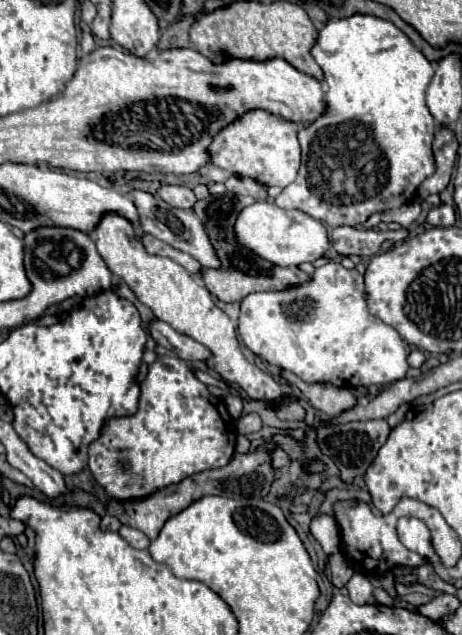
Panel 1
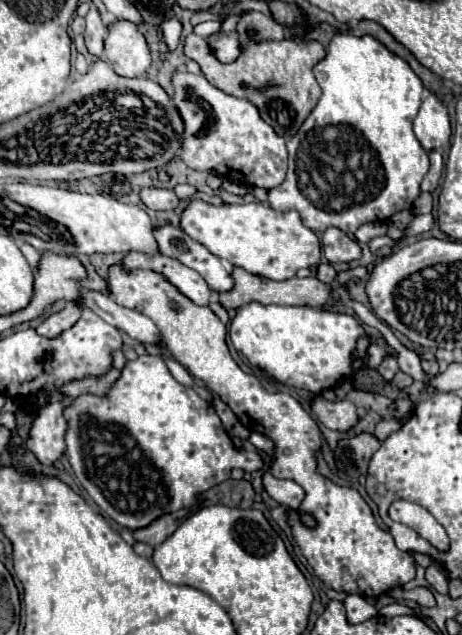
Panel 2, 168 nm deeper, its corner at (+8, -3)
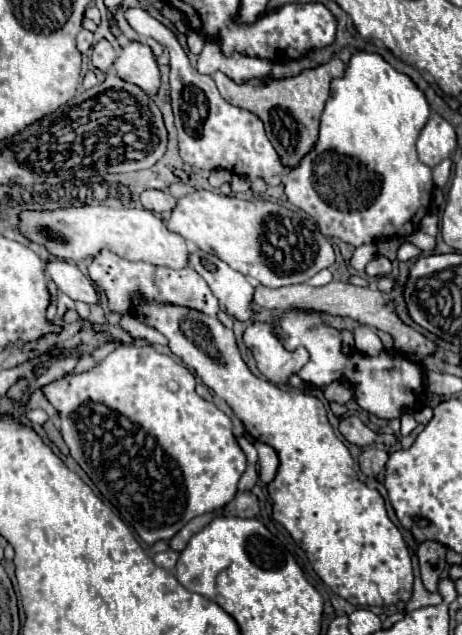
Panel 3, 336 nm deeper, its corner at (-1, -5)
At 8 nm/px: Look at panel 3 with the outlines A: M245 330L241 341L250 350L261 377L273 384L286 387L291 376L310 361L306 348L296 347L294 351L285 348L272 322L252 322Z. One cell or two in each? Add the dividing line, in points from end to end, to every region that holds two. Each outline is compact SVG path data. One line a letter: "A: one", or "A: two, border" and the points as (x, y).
A: one

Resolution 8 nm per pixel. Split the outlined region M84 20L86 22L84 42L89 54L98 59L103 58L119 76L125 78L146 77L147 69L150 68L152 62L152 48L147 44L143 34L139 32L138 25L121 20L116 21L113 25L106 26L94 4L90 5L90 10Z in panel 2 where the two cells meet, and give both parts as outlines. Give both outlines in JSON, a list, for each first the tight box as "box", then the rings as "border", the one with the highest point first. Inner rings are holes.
[{"box":[84,4,108,59],"border":[[[94,4],[90,5],[90,10],[84,20],[86,22],[84,42],[88,53],[102,59],[104,57],[104,41],[106,35],[108,35],[108,27],[102,21],[98,8]]]},{"box":[104,20,152,78],"border":[[[126,20],[116,21],[108,25],[108,35],[104,41],[104,61],[107,61],[115,74],[125,78],[146,77],[147,69],[152,62],[152,48],[147,44],[145,37],[139,32],[138,25]]]}]

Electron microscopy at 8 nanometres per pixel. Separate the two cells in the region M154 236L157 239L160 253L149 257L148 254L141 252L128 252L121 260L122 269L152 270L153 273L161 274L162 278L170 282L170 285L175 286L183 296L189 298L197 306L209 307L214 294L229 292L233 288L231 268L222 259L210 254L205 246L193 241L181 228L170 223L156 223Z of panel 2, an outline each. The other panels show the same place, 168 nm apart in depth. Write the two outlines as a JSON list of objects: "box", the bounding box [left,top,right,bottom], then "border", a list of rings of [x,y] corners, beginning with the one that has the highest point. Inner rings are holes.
[{"box":[154,223,233,294],"border":[[[156,223],[154,236],[161,254],[195,270],[213,294],[229,292],[233,288],[231,268],[222,259],[210,254],[205,246],[193,241],[181,228],[170,223]]]},{"box":[120,252,214,307],"border":[[[128,252],[123,256],[120,266],[128,271],[152,270],[153,273],[161,274],[162,278],[197,306],[209,307],[214,296],[209,285],[206,285],[205,280],[195,270],[190,270],[181,262],[161,253],[149,257],[141,252]]]}]

